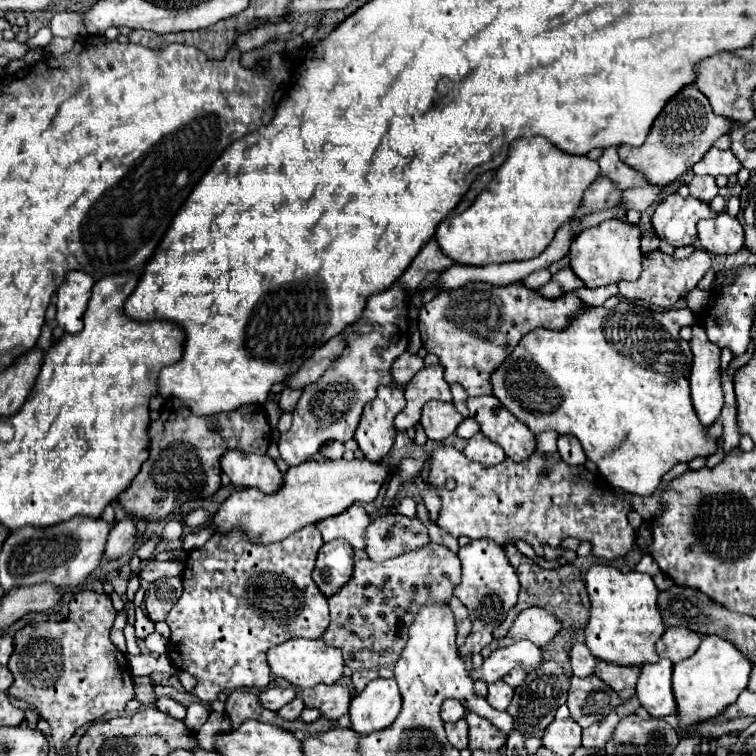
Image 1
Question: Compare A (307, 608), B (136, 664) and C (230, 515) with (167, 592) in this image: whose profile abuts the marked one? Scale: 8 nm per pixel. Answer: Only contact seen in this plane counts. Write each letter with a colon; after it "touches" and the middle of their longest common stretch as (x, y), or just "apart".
A: touches (177, 599)
B: apart
C: apart

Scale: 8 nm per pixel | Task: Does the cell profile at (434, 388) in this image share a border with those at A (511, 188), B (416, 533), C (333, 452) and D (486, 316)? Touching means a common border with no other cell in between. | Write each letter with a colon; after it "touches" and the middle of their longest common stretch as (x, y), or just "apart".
A: apart
B: apart
C: apart
D: touches (443, 373)

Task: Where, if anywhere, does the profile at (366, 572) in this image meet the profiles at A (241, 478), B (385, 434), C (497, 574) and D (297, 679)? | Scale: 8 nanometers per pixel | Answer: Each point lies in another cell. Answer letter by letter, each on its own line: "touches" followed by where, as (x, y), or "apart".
A: apart
B: apart
C: touches (461, 572)
D: touches (337, 648)

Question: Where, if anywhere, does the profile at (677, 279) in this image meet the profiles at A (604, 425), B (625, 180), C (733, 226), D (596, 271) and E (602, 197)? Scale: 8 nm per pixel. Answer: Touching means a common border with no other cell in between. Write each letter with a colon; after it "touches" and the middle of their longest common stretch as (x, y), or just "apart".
A: touches (650, 306)
B: apart
C: touches (705, 251)
D: touches (639, 275)
E: apart

